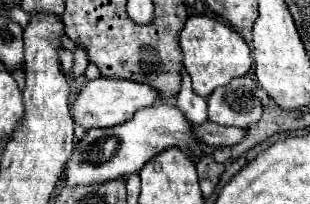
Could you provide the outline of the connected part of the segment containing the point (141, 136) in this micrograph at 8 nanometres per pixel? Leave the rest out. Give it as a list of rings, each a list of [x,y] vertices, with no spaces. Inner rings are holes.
[[[156,104],[142,108],[134,114],[132,120],[112,126],[112,128],[96,128],[88,130],[86,136],[76,142],[74,152],[66,166],[66,186],[84,186],[84,184],[102,184],[106,180],[114,180],[120,176],[136,174],[142,170],[146,162],[150,162],[156,154],[168,148],[194,150],[198,146],[198,138],[194,134],[192,122],[184,116],[182,110],[168,104]]]

